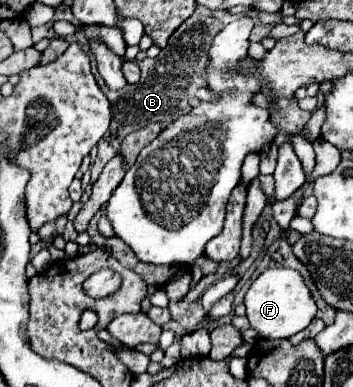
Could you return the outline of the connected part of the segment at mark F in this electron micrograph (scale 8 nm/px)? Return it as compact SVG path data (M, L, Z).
M279 267L279 269L267 269L263 271L249 287L245 295L247 305L247 317L251 327L267 339L283 339L291 337L299 331L303 331L317 315L315 299L311 297L309 287L305 285L303 277L295 269Z

